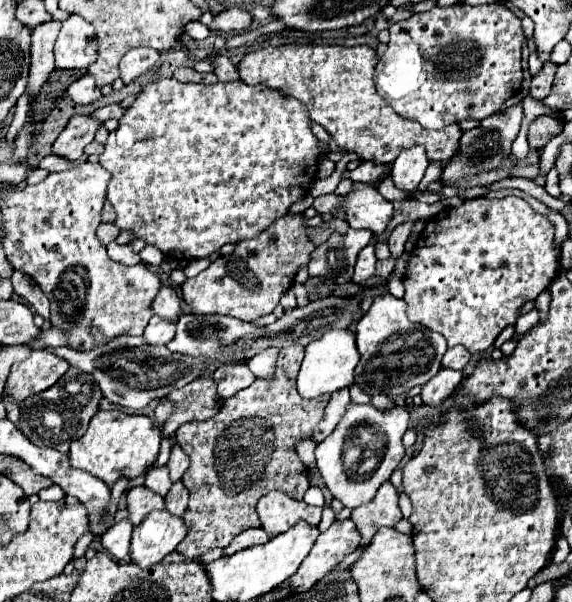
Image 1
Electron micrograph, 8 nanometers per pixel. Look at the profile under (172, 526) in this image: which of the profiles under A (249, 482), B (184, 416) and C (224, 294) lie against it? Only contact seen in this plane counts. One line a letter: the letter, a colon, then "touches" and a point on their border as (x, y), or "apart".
A: touches (185, 535)
B: apart
C: apart

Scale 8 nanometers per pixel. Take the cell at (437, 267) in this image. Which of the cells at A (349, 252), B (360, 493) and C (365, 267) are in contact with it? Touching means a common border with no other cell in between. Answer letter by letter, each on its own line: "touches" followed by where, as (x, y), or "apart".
A: apart
B: apart
C: apart

